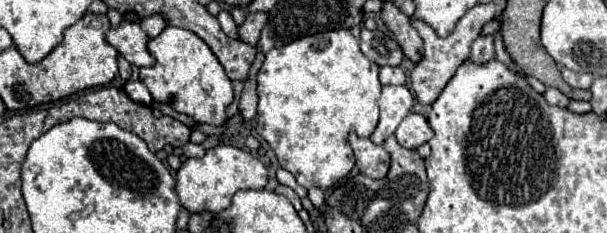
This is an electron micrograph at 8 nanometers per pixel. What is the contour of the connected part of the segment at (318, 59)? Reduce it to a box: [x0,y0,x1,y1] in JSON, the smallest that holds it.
[256,30,382,188]

